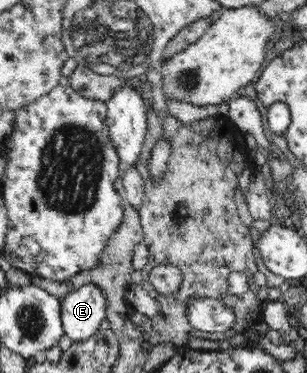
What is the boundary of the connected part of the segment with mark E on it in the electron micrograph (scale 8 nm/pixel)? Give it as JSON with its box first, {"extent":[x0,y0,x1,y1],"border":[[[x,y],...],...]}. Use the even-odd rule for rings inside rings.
{"extent":[61,284,107,342],"border":[[[94,284],[69,292],[61,300],[63,331],[72,342],[89,339],[107,319],[107,300]]]}

